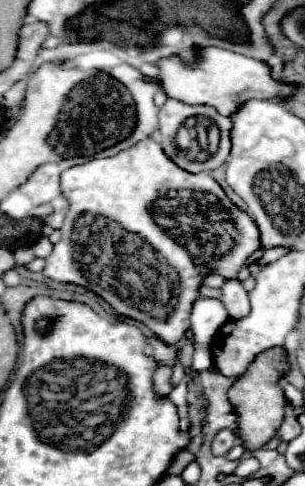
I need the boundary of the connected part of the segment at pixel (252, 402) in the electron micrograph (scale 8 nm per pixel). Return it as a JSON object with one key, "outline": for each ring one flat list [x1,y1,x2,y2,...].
{"outline":[[281,347,269,349,259,353,249,369,229,387,227,391,227,401,231,409,235,409,237,419,239,419,239,437,243,441,243,447,247,451,261,449,277,431,277,423,281,423,285,409,287,409,287,399,283,395,283,389,279,387,279,379,285,375,285,351]]}

